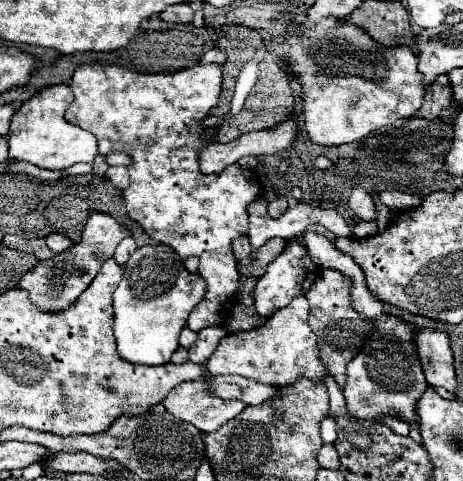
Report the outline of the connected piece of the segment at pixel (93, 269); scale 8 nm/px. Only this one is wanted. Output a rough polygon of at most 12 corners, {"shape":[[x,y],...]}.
{"shape":[[93,213],[81,241],[21,277],[41,311],[71,307],[129,231]]}

